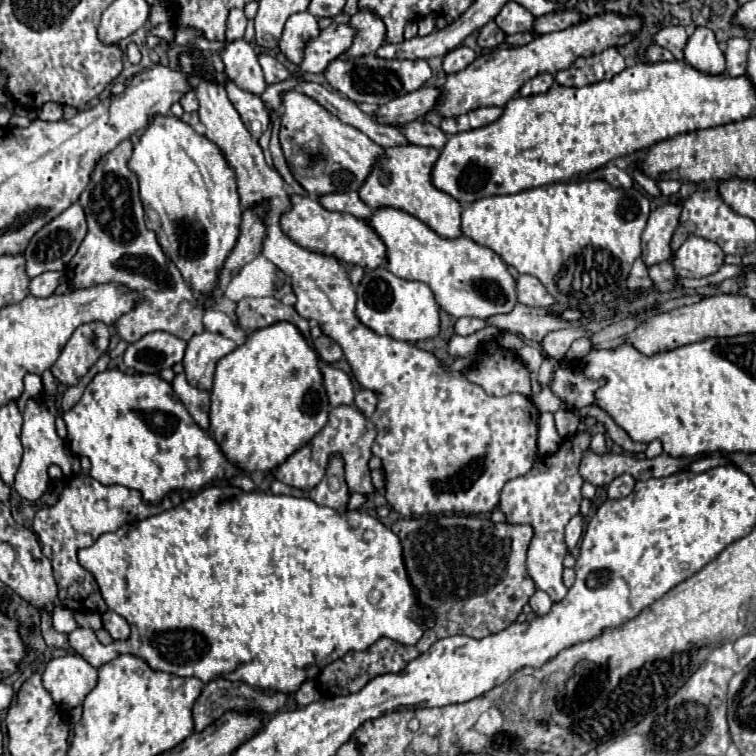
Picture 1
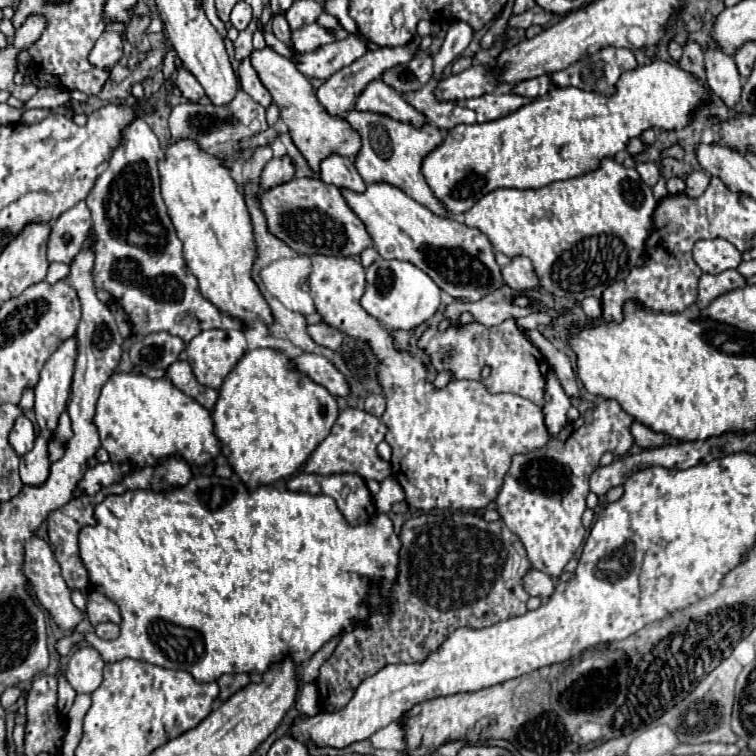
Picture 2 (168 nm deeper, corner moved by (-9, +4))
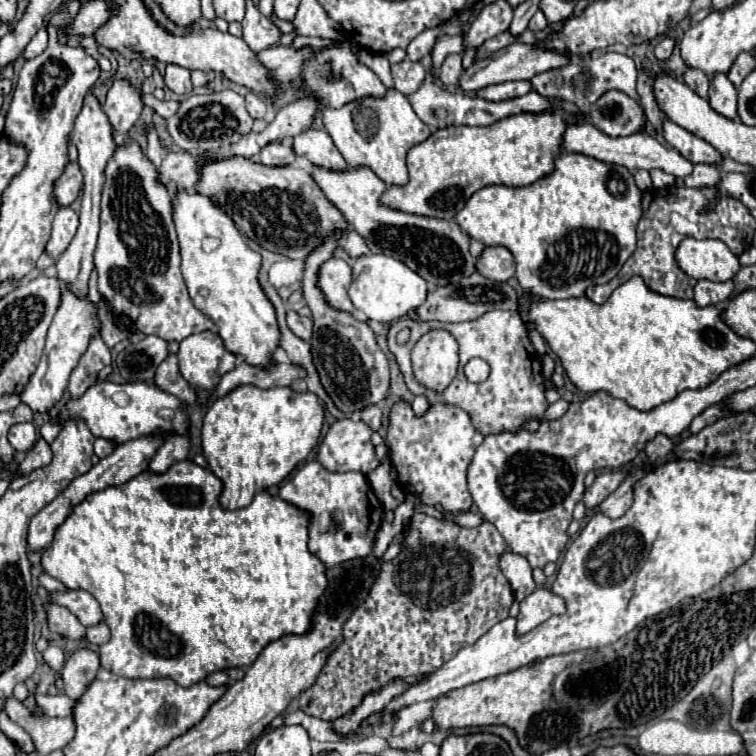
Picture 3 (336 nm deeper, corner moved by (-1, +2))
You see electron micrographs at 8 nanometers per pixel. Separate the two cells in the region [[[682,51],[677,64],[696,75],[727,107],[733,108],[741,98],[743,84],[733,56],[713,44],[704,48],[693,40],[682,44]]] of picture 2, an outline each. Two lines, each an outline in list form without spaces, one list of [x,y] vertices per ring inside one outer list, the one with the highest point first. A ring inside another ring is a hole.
[[[687,40],[685,44],[682,44],[682,57],[677,64],[693,73],[701,82],[706,82],[706,72],[704,69],[704,47],[699,46],[696,41]]]
[[[711,44],[704,48],[704,69],[706,84],[725,105],[733,108],[742,94],[743,80],[733,56]]]

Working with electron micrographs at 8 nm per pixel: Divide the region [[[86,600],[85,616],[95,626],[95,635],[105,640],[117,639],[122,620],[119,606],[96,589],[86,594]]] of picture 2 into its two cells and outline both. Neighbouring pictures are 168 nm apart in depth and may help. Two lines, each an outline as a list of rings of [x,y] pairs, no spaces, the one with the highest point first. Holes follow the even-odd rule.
[[[92,589],[89,594],[86,594],[86,600],[85,616],[93,626],[97,623],[106,622],[116,623],[116,625],[121,624],[122,618],[119,606],[112,599],[98,593],[96,589]]]
[[[106,622],[106,623],[97,623],[94,625],[95,635],[101,639],[112,640],[117,639],[120,635],[120,625],[116,623]]]

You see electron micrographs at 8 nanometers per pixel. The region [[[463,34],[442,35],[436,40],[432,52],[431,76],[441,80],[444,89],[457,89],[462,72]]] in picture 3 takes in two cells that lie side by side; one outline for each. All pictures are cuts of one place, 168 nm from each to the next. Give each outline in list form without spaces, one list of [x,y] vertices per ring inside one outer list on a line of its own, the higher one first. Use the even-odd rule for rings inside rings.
[[[463,34],[455,36],[442,35],[436,40],[432,52],[432,68],[430,68],[431,76],[434,79],[440,75],[440,68],[448,55],[462,54],[463,47]]]
[[[462,54],[448,55],[441,65],[438,79],[441,80],[444,89],[455,90],[462,72],[464,72],[464,69],[462,69]]]

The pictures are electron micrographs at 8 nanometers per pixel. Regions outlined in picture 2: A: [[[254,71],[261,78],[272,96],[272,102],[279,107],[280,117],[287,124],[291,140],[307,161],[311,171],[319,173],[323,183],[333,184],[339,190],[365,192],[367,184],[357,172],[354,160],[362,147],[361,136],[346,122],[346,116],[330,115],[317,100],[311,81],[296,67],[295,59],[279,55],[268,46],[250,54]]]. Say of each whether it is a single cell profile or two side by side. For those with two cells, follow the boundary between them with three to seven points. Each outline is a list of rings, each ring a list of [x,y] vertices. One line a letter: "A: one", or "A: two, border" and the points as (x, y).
A: two, border (353, 160), (335, 152), (328, 155), (320, 163), (319, 172)

